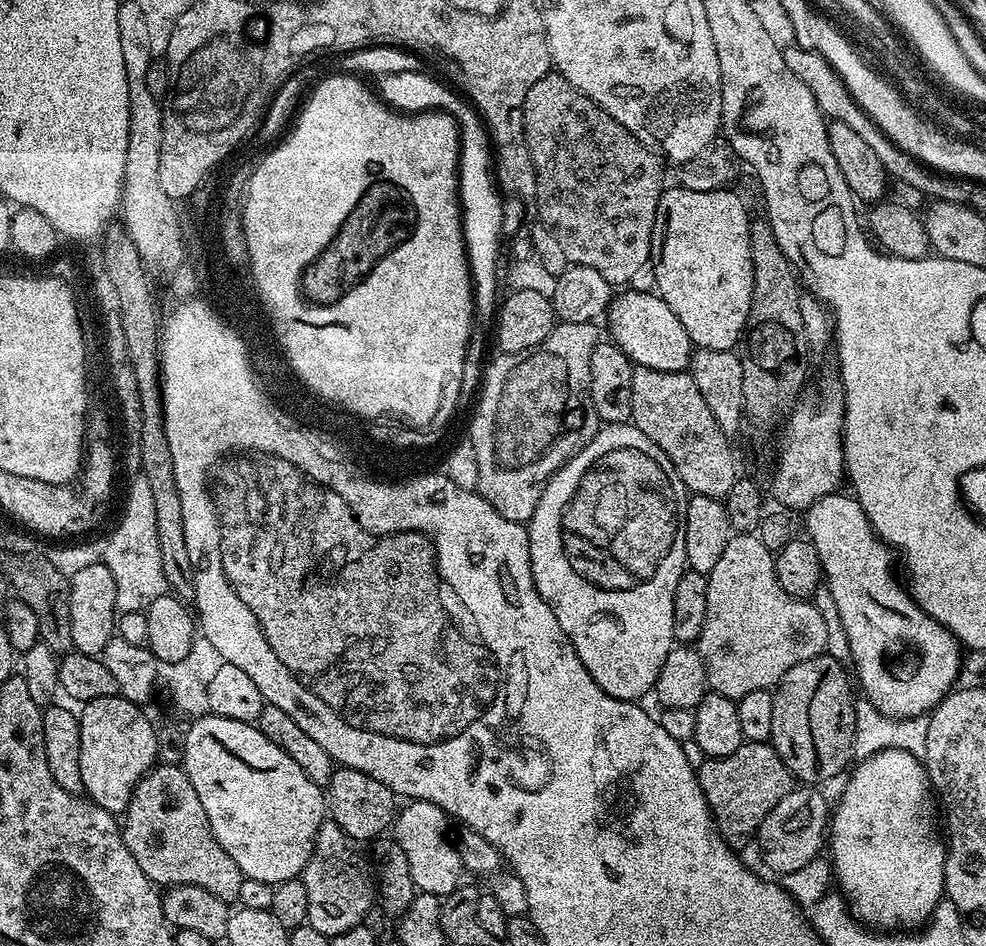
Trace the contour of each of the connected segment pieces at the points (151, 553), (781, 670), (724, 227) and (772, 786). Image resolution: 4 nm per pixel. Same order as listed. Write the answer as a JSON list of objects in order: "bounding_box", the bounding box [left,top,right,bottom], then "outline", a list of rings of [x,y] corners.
[{"bounding_box":[102,478,169,612],"outline":[[[137,478],[129,486],[128,497],[124,500],[124,517],[104,544],[102,562],[110,570],[110,574],[114,574],[116,606],[120,612],[143,612],[150,606],[150,602],[154,602],[154,598],[169,591],[154,522],[154,494],[150,494],[148,480]]]},{"bounding_box":[698,534,826,701],"outline":[[[733,534],[726,550],[718,558],[714,570],[707,572],[706,622],[698,641],[704,660],[709,689],[734,701],[741,700],[750,690],[775,689],[780,680],[798,662],[821,655],[826,649],[826,622],[812,600],[799,600],[778,586],[776,558],[762,546],[759,535]]]},{"bounding_box":[650,186,754,352],"outline":[[[679,186],[669,187],[661,194],[658,202],[658,210],[652,227],[652,254],[650,257],[650,273],[652,272],[653,278],[656,279],[655,291],[666,302],[666,306],[670,306],[670,310],[674,310],[674,315],[678,317],[678,322],[682,322],[686,334],[690,334],[693,345],[696,348],[726,350],[727,352],[733,351],[741,343],[744,327],[750,314],[750,302],[754,294],[754,270],[750,262],[750,230],[748,229],[750,215],[748,216],[747,210],[744,209],[743,202],[730,191],[703,192],[702,190],[688,190]]]},{"bounding_box":[696,743,794,849],"outline":[[[745,743],[734,750],[734,754],[713,756],[705,759],[704,765],[696,769],[696,777],[702,786],[702,794],[706,798],[712,819],[720,837],[731,848],[743,849],[748,839],[755,837],[760,831],[760,823],[794,790],[794,777],[788,767],[778,758],[771,743]]]}]

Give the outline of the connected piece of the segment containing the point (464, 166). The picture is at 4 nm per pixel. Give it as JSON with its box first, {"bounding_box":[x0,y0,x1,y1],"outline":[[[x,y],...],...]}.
{"bounding_box":[374,70,504,316],"outline":[[[424,70],[391,72],[379,77],[375,81],[374,88],[380,99],[389,108],[395,108],[398,112],[411,114],[439,110],[453,116],[457,124],[460,125],[458,191],[462,205],[464,250],[468,253],[468,270],[474,289],[474,308],[479,315],[480,312],[484,316],[490,315],[491,312],[493,315],[498,308],[496,267],[500,264],[500,231],[504,228],[504,204],[500,201],[499,190],[501,191],[501,189],[498,187],[498,181],[494,175],[494,152],[490,147],[490,137],[475,107],[465,103],[443,79],[441,79],[442,81],[435,80],[434,77],[427,76],[426,72]]]}

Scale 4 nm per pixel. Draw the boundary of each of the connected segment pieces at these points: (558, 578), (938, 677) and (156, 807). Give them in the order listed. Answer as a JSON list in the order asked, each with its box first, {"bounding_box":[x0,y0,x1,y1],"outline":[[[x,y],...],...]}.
[{"bounding_box":[526,423,690,701],"outline":[[[631,423],[610,424],[601,427],[600,431],[596,433],[595,438],[579,454],[569,458],[549,478],[546,490],[542,490],[542,498],[538,502],[531,520],[527,521],[526,527],[528,530],[528,545],[530,546],[530,562],[532,564],[532,581],[536,583],[536,593],[544,599],[546,606],[550,606],[550,610],[554,610],[554,618],[558,618],[558,626],[562,626],[562,630],[566,630],[566,638],[574,646],[574,650],[578,654],[582,666],[586,666],[590,678],[594,682],[598,682],[598,686],[602,686],[602,690],[606,690],[608,696],[613,696],[619,700],[643,701],[643,696],[647,692],[649,695],[655,689],[656,679],[662,670],[662,662],[666,662],[666,654],[670,654],[670,650],[674,646],[674,590],[678,587],[678,578],[682,578],[682,574],[686,571],[686,506],[688,505],[689,495],[690,493],[685,488],[682,478],[678,478],[678,470],[674,470],[670,458],[666,458],[666,454],[662,454],[662,450],[658,450],[658,446],[654,446],[654,442],[650,442],[650,438],[646,438],[646,434],[642,434],[642,430],[638,430]]]},{"bounding_box":[804,494,962,720],"outline":[[[833,494],[818,498],[806,509],[805,516],[808,517],[804,524],[808,527],[807,539],[811,540],[814,550],[818,550],[824,571],[823,579],[834,598],[834,604],[838,606],[838,618],[846,630],[848,655],[855,679],[858,684],[860,679],[860,684],[864,687],[863,695],[869,702],[882,714],[893,716],[895,720],[908,720],[912,716],[931,713],[957,683],[955,680],[960,672],[962,645],[950,634],[950,630],[946,630],[946,626],[934,622],[926,610],[913,602],[911,594],[901,581],[900,584],[896,581],[896,572],[892,569],[893,549],[872,529],[855,495],[844,495]]]},{"bounding_box":[122,763,246,901],"outline":[[[157,763],[151,772],[147,772],[140,779],[128,808],[122,813],[122,831],[130,854],[134,854],[134,862],[142,866],[142,874],[146,874],[146,878],[153,884],[189,884],[214,894],[214,898],[219,900],[238,901],[238,890],[242,890],[242,882],[246,878],[244,872],[234,862],[234,858],[230,858],[230,854],[226,854],[226,850],[222,850],[220,843],[213,838],[206,810],[202,810],[202,801],[199,800],[190,778],[181,765]]]}]

